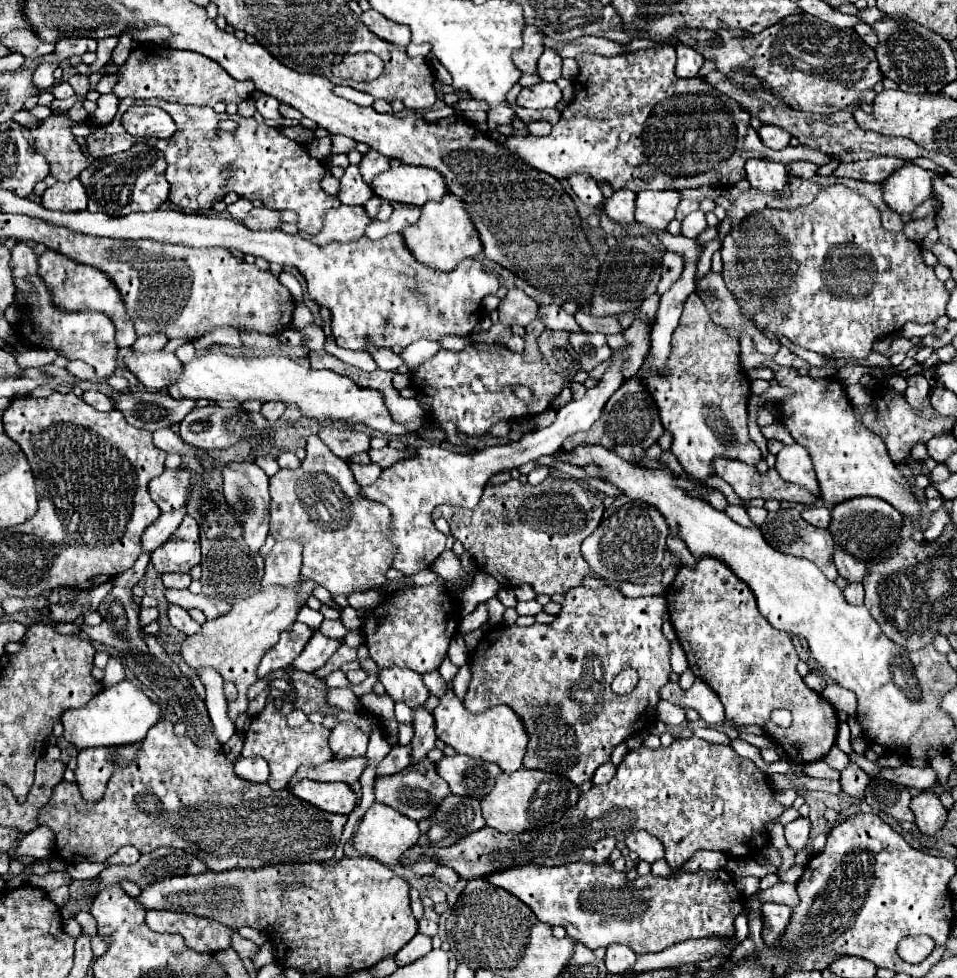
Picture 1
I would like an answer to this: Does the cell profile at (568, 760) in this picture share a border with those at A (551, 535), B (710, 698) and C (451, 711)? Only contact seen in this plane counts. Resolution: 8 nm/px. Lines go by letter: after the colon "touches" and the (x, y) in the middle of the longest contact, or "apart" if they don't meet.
A: touches (572, 588)
B: touches (661, 688)
C: touches (514, 712)

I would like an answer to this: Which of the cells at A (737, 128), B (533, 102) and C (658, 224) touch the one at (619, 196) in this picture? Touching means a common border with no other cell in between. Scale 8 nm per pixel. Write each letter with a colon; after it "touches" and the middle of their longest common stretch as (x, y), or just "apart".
A: touches (626, 188)
B: apart
C: touches (635, 208)

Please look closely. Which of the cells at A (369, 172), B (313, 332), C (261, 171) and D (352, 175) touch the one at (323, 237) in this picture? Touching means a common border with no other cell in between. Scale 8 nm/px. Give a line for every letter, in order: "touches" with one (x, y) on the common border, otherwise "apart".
A: apart
B: apart
C: touches (322, 219)
D: touches (352, 205)

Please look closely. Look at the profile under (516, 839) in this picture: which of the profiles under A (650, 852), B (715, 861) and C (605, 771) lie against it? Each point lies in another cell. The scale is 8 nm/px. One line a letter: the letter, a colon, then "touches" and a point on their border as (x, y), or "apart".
A: touches (650, 834)
B: touches (705, 850)
C: touches (609, 780)

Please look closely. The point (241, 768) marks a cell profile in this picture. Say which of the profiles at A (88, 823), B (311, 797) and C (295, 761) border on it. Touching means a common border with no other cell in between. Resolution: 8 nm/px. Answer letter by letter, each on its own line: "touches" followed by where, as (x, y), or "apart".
A: touches (245, 779)
B: apart
C: touches (264, 760)

